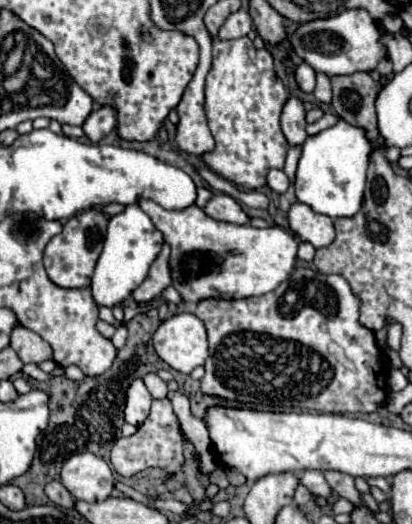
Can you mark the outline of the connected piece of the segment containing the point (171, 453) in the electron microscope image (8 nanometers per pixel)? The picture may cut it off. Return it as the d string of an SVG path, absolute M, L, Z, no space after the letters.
M154 399L150 415L138 427L138 431L130 437L120 437L114 443L112 453L110 453L110 461L116 469L116 473L122 477L132 477L138 471L144 471L148 467L160 467L160 469L168 469L170 473L176 473L176 471L180 471L180 467L184 463L182 447L184 447L184 437L180 433L180 425L178 425L178 419L172 411L170 401L168 399Z

